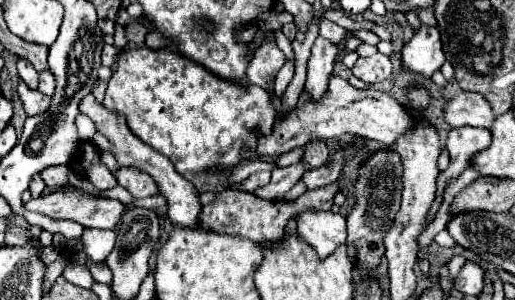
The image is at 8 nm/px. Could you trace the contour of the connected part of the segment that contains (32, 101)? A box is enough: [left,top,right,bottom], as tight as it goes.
[17,79,51,115]

